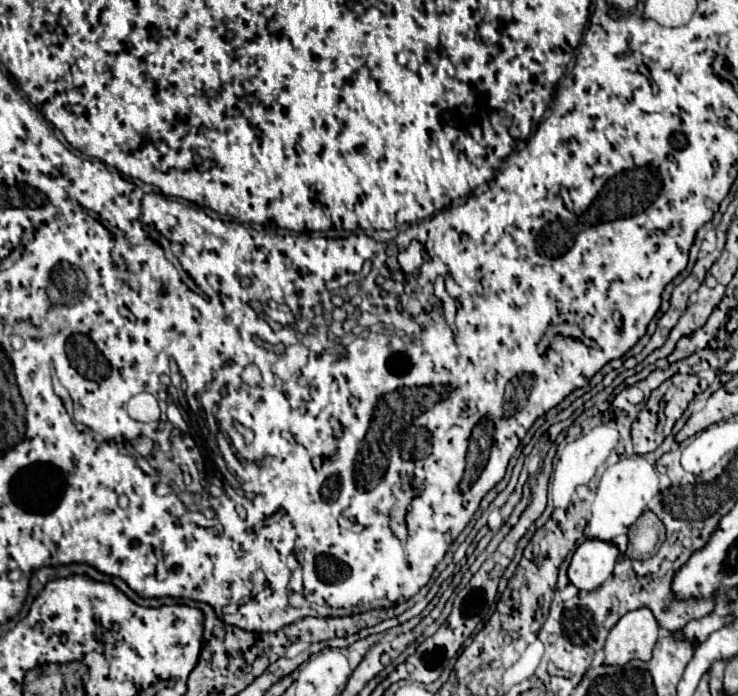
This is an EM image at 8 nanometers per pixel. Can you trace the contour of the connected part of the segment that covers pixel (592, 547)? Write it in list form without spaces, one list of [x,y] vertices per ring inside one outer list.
[[[586,539],[572,555],[568,579],[580,591],[592,591],[602,585],[618,561],[618,547],[606,541]]]

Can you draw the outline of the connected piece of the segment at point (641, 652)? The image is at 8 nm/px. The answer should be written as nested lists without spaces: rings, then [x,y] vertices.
[[[636,609],[626,613],[614,629],[610,629],[604,645],[602,665],[626,665],[632,659],[650,661],[658,639],[658,621],[650,609]]]

